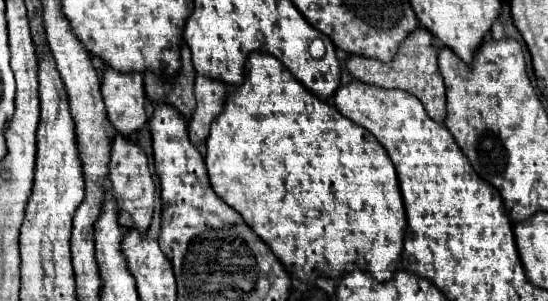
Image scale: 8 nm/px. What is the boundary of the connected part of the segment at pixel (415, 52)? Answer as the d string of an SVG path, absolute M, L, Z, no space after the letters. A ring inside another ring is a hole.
M420 26L398 46L398 52L392 58L392 62L380 62L374 58L352 54L346 58L346 68L360 82L378 84L382 88L400 88L410 94L416 94L416 98L424 104L428 116L442 124L446 118L446 94L444 94L446 90L444 90L444 80L440 76L438 62L436 62L440 46L442 42L434 34L430 34L426 28Z

